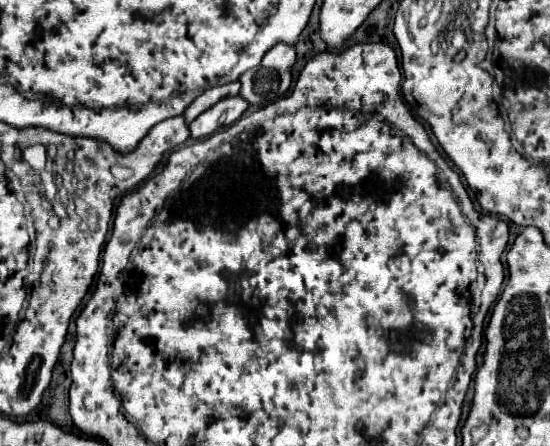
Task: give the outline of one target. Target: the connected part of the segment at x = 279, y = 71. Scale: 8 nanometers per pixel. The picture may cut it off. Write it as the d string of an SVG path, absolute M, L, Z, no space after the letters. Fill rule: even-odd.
M276 45L270 49L262 63L250 71L246 71L240 77L240 95L250 105L264 105L272 103L278 97L282 97L290 83L292 83L292 65L296 59L294 47L288 45Z

